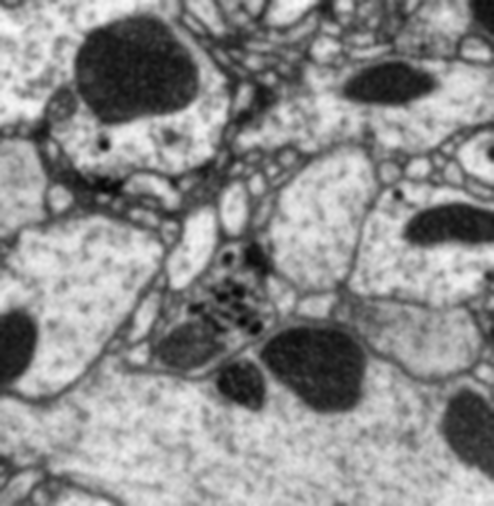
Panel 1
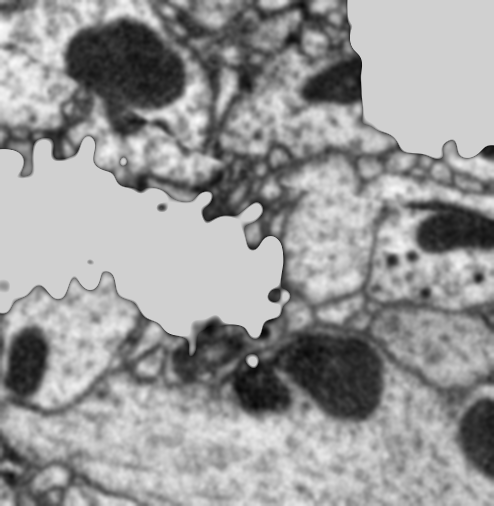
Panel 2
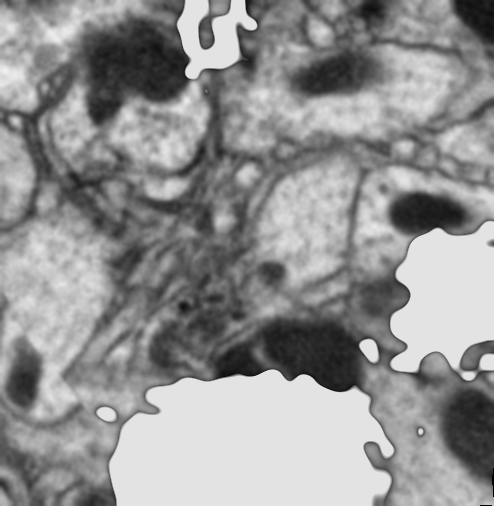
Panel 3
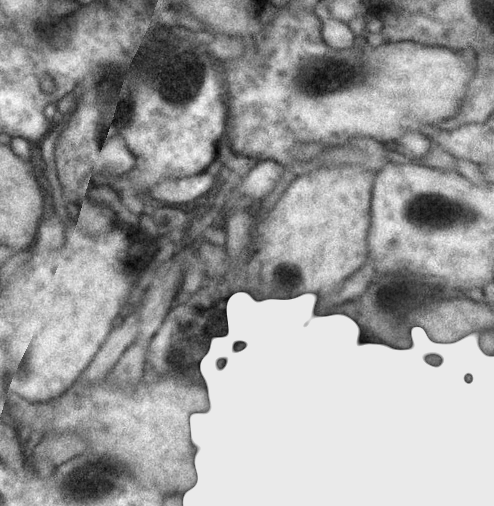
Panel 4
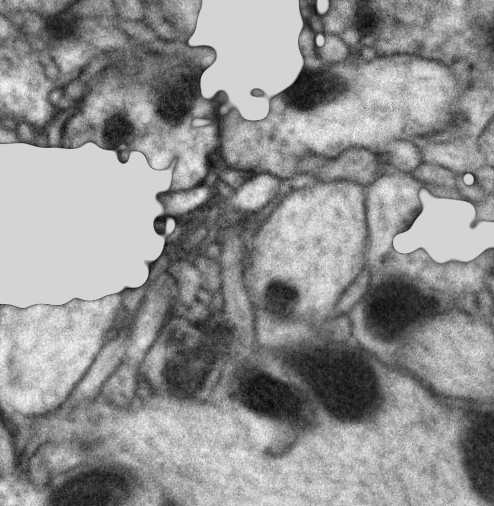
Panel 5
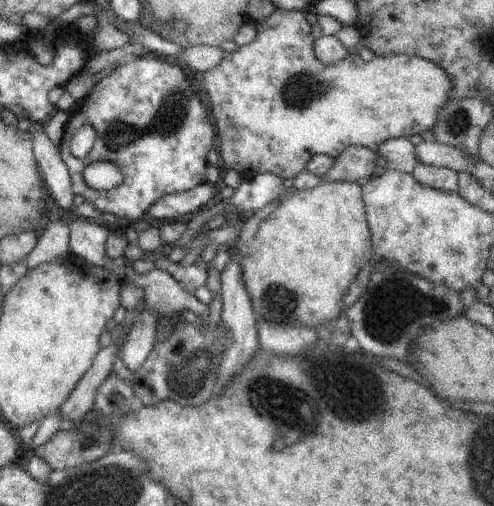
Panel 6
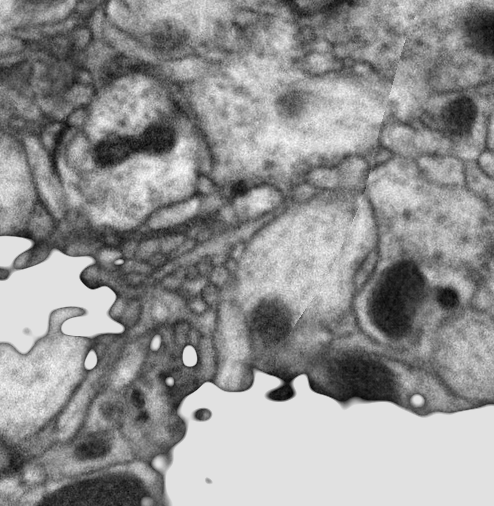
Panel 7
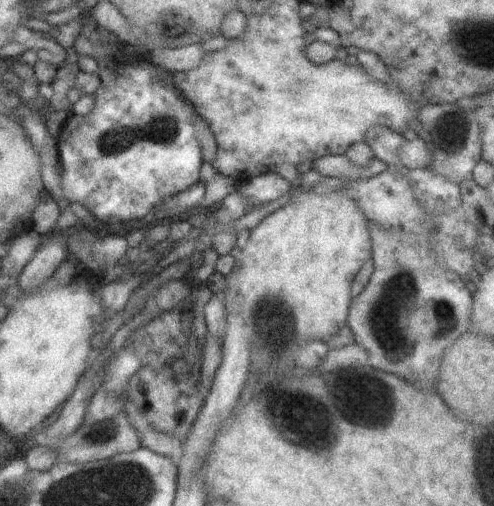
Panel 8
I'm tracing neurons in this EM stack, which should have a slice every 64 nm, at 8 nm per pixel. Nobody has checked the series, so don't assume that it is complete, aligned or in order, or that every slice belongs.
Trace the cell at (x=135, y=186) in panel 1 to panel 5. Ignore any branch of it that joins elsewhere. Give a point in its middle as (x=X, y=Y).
(x=172, y=206)

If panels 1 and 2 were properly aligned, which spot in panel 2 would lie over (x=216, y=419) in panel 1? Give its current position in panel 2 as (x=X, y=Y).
(x=230, y=424)

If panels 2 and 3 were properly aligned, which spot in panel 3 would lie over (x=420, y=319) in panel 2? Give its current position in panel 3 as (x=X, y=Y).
(x=396, y=301)

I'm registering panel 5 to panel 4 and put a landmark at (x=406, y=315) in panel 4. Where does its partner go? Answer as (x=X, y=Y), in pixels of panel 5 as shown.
(x=401, y=328)

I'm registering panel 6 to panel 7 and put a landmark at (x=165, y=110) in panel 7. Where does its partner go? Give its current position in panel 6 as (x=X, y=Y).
(x=170, y=98)

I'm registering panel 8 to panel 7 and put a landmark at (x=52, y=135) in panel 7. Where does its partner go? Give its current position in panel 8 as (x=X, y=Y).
(x=57, y=123)

